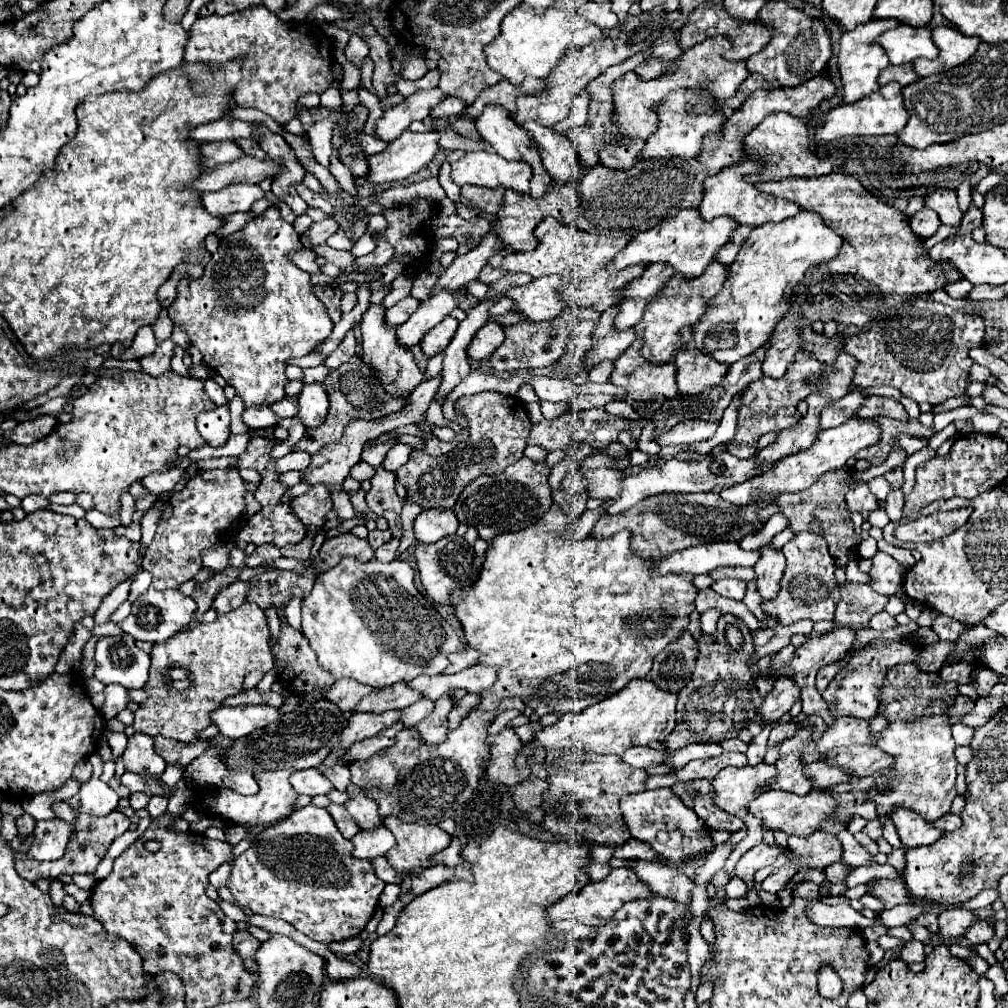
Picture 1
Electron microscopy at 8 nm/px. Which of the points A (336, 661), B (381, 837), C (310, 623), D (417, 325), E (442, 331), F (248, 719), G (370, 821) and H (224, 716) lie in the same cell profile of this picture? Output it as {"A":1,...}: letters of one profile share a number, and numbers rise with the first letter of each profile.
{"A":1,"B":2,"C":1,"D":3,"E":4,"F":5,"G":6,"H":5}

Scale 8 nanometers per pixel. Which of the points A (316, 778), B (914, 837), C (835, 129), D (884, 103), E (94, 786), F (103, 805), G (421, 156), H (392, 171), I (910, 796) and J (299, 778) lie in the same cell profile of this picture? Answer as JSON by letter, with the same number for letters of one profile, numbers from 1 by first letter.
{"A":1,"B":2,"C":3,"D":3,"E":4,"F":4,"G":5,"H":5,"I":6,"J":1}

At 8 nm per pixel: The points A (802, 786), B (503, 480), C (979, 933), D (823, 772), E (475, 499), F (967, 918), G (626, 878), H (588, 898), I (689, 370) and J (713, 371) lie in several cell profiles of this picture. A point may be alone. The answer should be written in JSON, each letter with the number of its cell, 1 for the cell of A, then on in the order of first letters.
{"A":1,"B":2,"C":3,"D":4,"E":2,"F":5,"G":6,"H":6,"I":7,"J":7}

